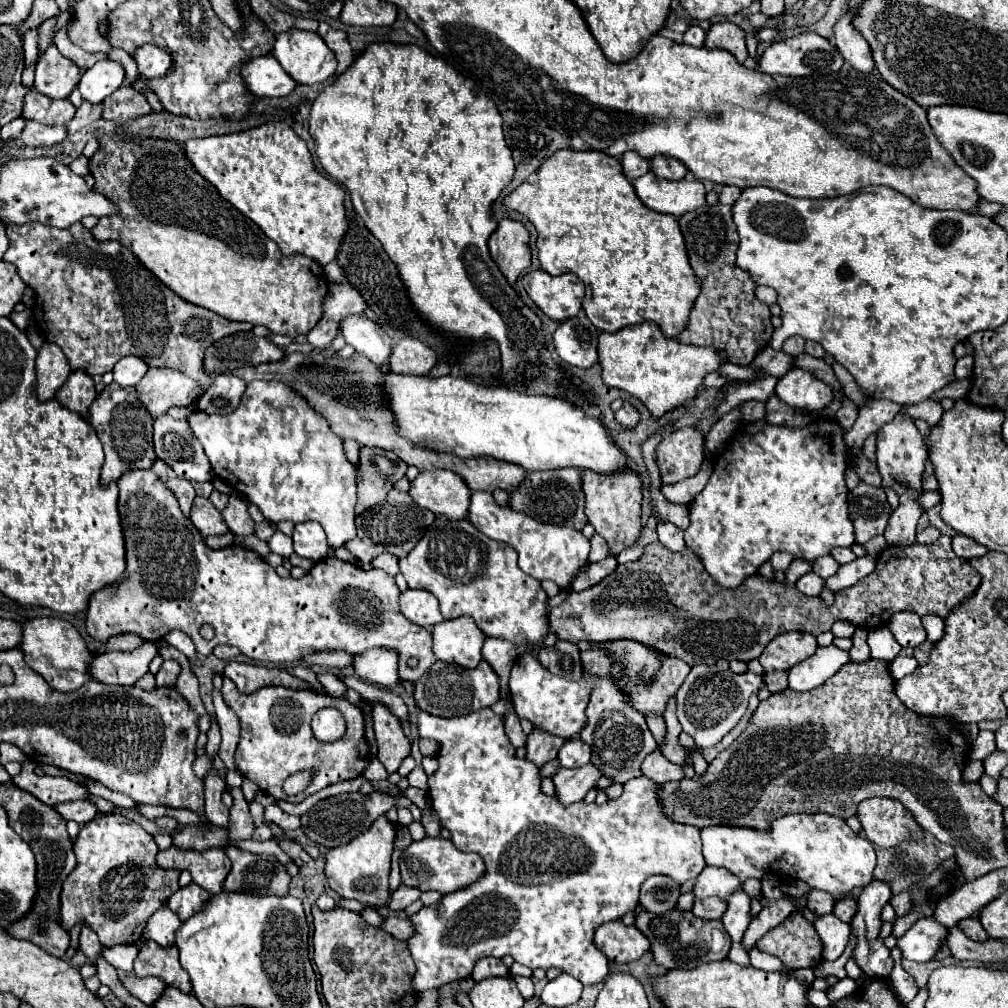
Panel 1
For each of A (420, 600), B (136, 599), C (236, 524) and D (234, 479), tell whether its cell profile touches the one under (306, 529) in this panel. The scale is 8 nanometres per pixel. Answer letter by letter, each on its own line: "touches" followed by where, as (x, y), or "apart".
A: apart
B: touches (323, 557)
C: apart
D: touches (323, 530)

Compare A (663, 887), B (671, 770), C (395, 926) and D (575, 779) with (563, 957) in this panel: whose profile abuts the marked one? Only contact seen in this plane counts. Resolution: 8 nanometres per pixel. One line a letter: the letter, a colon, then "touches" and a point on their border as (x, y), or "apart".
A: touches (655, 874)
B: touches (650, 780)
C: touches (414, 927)
D: touches (566, 805)

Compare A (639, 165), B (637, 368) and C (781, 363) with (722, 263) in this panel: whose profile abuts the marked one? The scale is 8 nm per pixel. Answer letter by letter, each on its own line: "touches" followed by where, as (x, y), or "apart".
A: apart
B: touches (704, 346)
C: touches (751, 361)

